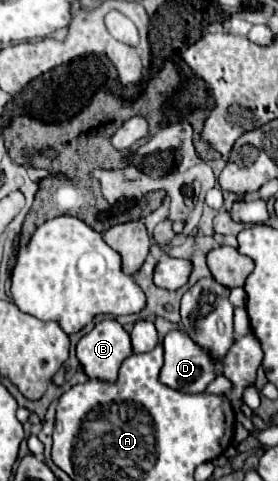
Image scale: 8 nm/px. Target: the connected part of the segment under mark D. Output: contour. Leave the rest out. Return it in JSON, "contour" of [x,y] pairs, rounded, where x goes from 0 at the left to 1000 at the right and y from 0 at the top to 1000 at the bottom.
{"contour":[[[615,686],[594,699],[586,719],[594,719],[594,757],[586,757],[579,790],[586,798],[629,811],[680,815],[680,819],[730,815],[752,802],[752,794],[766,794],[802,773],[802,753],[759,740],[745,728],[730,728],[709,711],[694,711],[665,686]]]}

